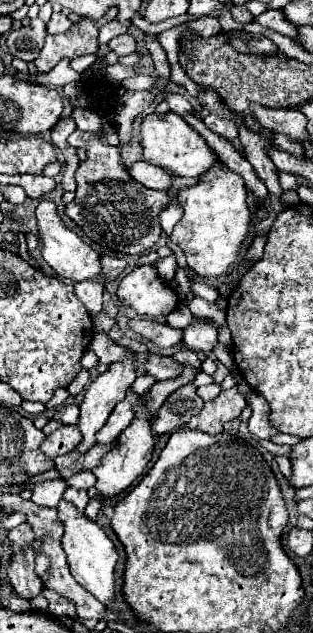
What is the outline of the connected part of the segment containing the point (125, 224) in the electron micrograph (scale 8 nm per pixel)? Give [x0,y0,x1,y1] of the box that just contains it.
[64,129,170,255]

